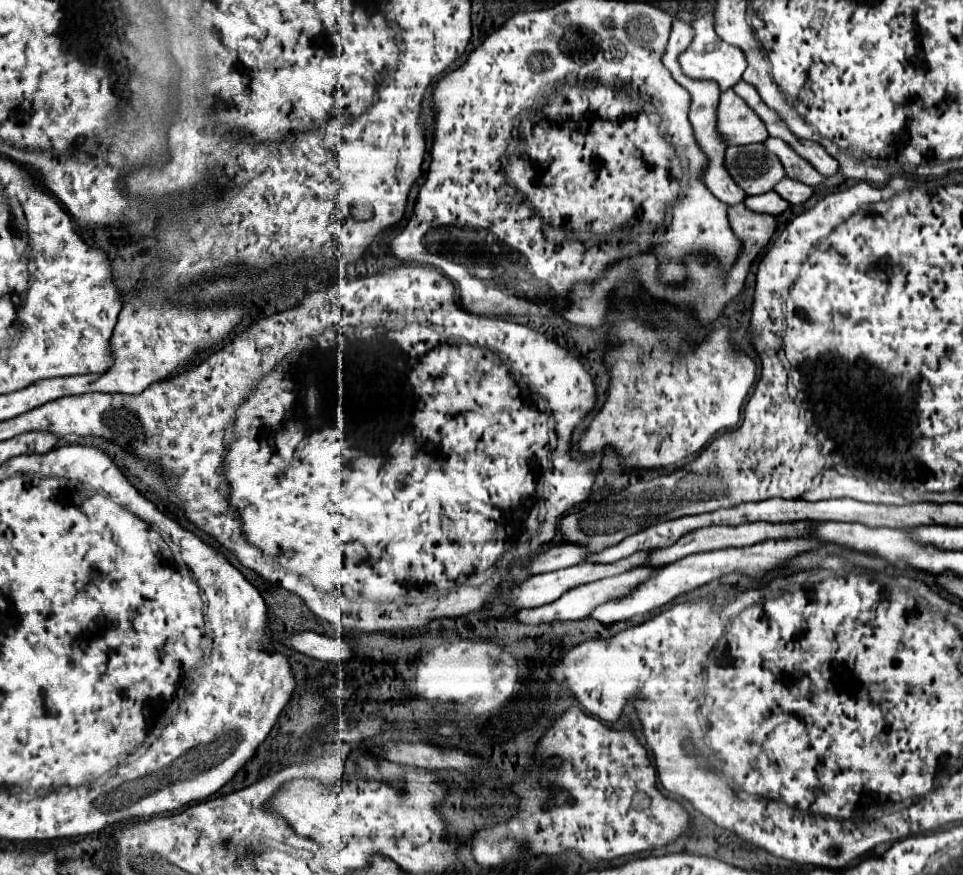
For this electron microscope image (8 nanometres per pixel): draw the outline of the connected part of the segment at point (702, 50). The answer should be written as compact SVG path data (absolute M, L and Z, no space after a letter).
M707 13L707 15L699 17L697 21L693 21L695 37L693 37L691 45L687 47L687 51L683 51L683 55L679 55L679 63L681 63L681 69L683 69L683 73L687 77L717 81L719 87L721 87L721 91L727 91L729 87L733 87L741 79L743 71L747 69L747 59L745 59L743 51L739 51L739 47L723 43L717 37L713 25L715 25L713 13Z

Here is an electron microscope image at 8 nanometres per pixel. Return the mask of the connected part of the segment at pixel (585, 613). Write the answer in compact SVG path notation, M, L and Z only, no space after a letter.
M639 567L639 569L631 569L623 575L615 575L615 577L607 577L607 579L599 579L593 583L585 583L579 585L567 593L563 593L557 601L543 605L543 607L535 607L535 609L523 609L519 611L515 617L521 623L543 623L543 621L569 621L569 619L585 619L591 615L591 611L599 605L605 603L607 599L615 599L615 595L623 595L623 591L631 591L631 587L635 587L635 583L643 583L643 579L647 579L647 575L651 575L651 571L657 571L657 567Z

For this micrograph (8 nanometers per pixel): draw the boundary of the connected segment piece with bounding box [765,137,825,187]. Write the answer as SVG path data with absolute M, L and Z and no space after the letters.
M769 137L765 141L765 147L767 147L767 151L775 153L781 159L781 163L787 171L787 177L813 185L813 187L825 181L825 177L819 175L819 171L815 171L815 167L811 167L811 163L807 163L805 159L799 159L799 155L795 155L795 151L791 151L791 147L787 147L787 143L783 143L781 139Z

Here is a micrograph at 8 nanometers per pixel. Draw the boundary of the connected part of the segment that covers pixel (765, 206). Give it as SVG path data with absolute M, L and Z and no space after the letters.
M775 191L747 197L747 199L745 199L745 205L747 205L751 211L769 213L769 215L781 215L781 213L789 207L789 203L787 203L781 195L777 195Z

